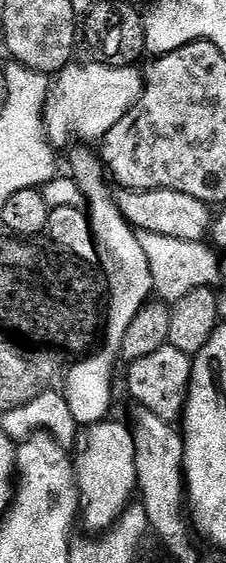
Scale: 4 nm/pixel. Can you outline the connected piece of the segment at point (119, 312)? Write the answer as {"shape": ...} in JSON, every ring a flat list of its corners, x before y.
{"shape":[[74,146,71,150,71,178,79,186,87,202,87,214,92,226,93,241,96,245,98,268,105,286,105,312,103,325,103,342,97,353,92,352,77,362,67,373,61,392,70,406,71,414,78,425,99,423,108,418,107,413,113,403,113,384,115,361,121,354,121,345,128,326,135,319,141,303,146,302,152,294,153,281,147,255,139,243,136,230,130,226,118,209,116,198,107,187,107,173,98,154,85,147]]}

